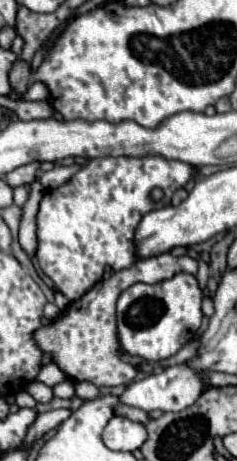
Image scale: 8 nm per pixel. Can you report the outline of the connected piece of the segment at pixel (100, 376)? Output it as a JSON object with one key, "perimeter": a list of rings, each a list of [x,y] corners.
{"perimeter":[[[162,253],[150,259],[140,259],[136,265],[114,273],[108,279],[96,283],[82,299],[68,305],[68,309],[50,325],[40,327],[34,333],[36,343],[44,353],[50,353],[54,363],[72,379],[72,381],[90,381],[94,385],[126,385],[136,377],[136,369],[130,363],[124,363],[118,357],[118,333],[116,333],[116,299],[118,295],[128,289],[130,285],[144,281],[144,283],[158,283],[164,279],[174,277],[176,273],[192,273],[198,271],[198,261],[182,255],[174,257],[170,253]]]}

